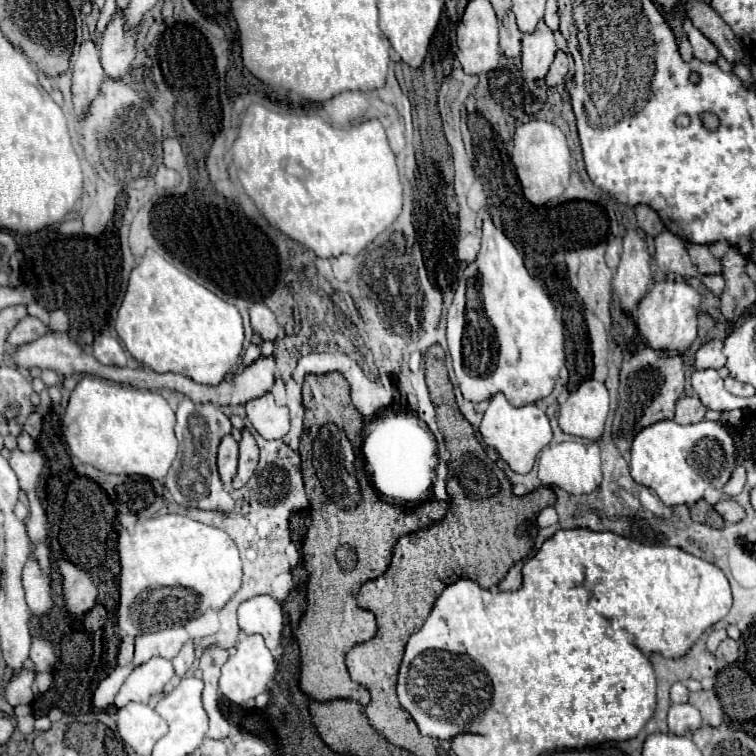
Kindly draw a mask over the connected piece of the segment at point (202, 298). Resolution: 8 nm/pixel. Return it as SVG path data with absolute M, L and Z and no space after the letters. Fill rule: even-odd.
M147 250L143 260L131 272L129 286L115 320L115 330L125 342L129 354L139 364L155 372L175 372L199 384L217 386L241 356L241 316L247 326L247 308L251 302L209 290L211 288L199 286L187 274L177 270L163 256Z

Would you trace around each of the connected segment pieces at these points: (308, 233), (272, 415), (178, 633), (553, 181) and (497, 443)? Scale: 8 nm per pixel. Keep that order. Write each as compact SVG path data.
M251 104L239 126L239 136L231 148L233 164L245 194L255 202L261 216L287 238L307 246L321 258L341 254L357 256L367 244L383 234L401 214L401 180L379 120L369 120L351 128L335 128L319 116L277 114L259 104Z
M265 394L245 404L247 418L265 440L279 440L289 432L289 410L277 406L273 394Z
M167 628L155 634L145 634L145 636L137 636L135 638L135 658L133 662L139 666L143 662L147 662L153 656L161 656L161 658L175 658L181 650L181 646L189 640L185 628Z
M531 120L527 124L521 124L515 130L515 148L511 154L511 160L517 170L517 178L521 182L525 198L533 206L543 206L549 200L561 196L565 188L569 186L569 162L571 162L571 152L567 146L565 134L547 120Z
M501 392L491 398L479 432L483 436L483 442L487 446L493 446L499 456L509 464L509 468L519 474L527 474L533 468L539 450L551 442L551 426L547 414L537 404L513 406Z

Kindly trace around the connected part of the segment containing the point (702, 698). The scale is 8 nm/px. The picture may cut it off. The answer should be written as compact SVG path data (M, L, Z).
M699 690L699 692L691 692L689 694L689 702L701 712L703 722L709 726L719 726L725 718L721 702L715 694L715 690Z

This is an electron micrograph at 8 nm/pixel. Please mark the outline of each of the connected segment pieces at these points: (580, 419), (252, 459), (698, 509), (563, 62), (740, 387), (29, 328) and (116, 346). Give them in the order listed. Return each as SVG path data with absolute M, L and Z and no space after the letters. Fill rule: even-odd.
M585 380L559 410L559 428L585 440L601 440L609 412L607 388L597 380Z
M249 428L241 430L241 442L239 442L239 470L233 478L233 486L241 488L247 484L247 480L253 476L259 462L259 446L249 432Z
M699 500L691 506L691 518L697 520L697 522L703 522L703 524L709 524L713 528L723 528L725 526L725 520L705 500Z
M559 50L559 52L557 52L557 56L555 56L555 60L553 60L553 64L551 64L551 70L549 70L547 78L545 78L547 86L563 84L563 78L565 78L567 70L569 70L569 58L567 58L567 54L565 54L565 52L561 52L561 50Z
M725 378L725 386L727 386L727 390L731 392L731 394L735 394L735 396L741 396L741 398L747 398L747 396L753 396L755 394L755 388L751 386L751 384L743 384L743 382L739 382L739 380L735 380L735 378Z
M25 316L9 334L7 342L11 346L23 346L27 342L33 342L35 338L41 338L43 334L47 334L47 326L35 318L35 316Z
M97 336L93 342L93 356L107 366L125 366L127 356L121 344L111 336Z

